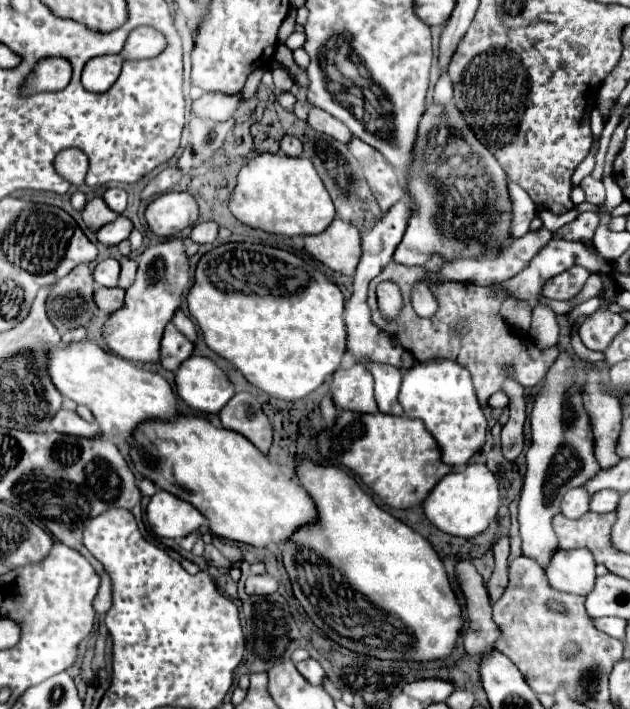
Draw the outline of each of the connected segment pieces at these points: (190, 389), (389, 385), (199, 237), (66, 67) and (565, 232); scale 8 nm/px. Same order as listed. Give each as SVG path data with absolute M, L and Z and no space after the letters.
M190 356L176 372L178 396L202 414L218 414L234 396L228 376L208 358Z
M366 364L366 368L374 376L374 392L376 392L378 410L382 414L402 416L404 412L398 402L402 370L398 370L394 366L380 366L380 364Z
M202 222L202 224L196 224L192 228L192 234L190 238L198 244L210 244L214 242L218 236L218 224L216 222Z
M46 58L40 60L34 72L30 74L30 80L24 86L26 94L34 92L56 92L68 86L72 74L72 66L64 58Z
M594 212L581 213L574 222L566 224L556 232L556 238L564 240L578 240L578 242L590 242L596 228L600 224L599 216Z

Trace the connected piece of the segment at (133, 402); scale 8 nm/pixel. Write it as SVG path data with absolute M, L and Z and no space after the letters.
M90 340L50 348L48 370L56 390L76 404L88 406L106 436L122 436L130 440L132 430L140 422L148 418L174 420L178 416L174 392L160 374L136 368L128 360L102 350Z

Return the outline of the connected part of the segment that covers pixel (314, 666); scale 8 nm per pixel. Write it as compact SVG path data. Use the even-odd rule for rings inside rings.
M314 658L302 660L302 662L296 664L296 668L298 668L298 672L300 672L308 682L312 682L312 684L322 684L322 680L324 680L324 670L322 670L322 666L318 664L318 660L314 660Z

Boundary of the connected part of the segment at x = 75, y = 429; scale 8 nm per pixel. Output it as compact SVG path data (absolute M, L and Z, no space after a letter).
M60 408L58 414L52 418L52 430L62 432L62 434L78 434L84 438L92 438L100 434L94 422L86 422L74 410L64 410L64 408Z

